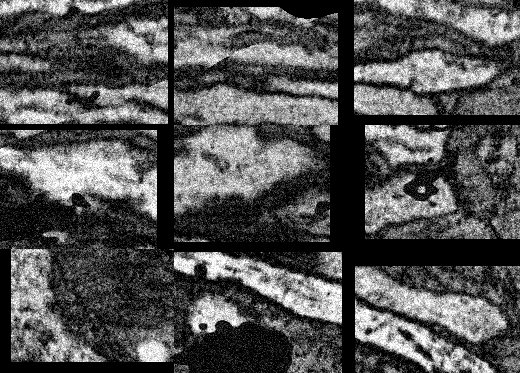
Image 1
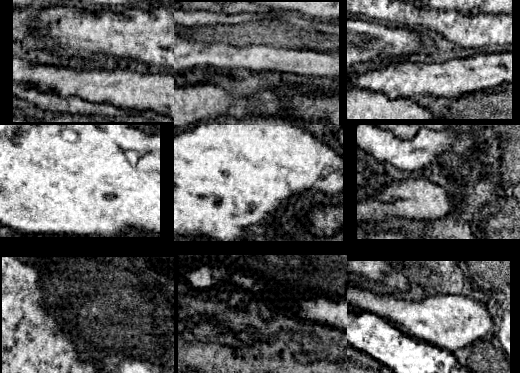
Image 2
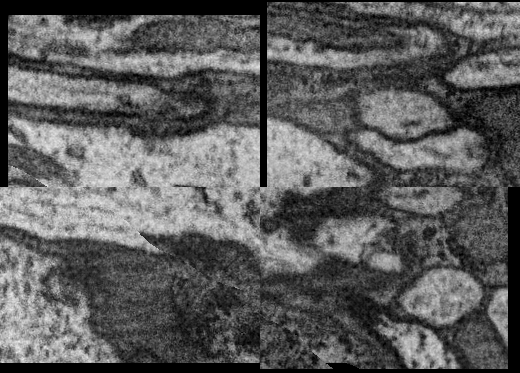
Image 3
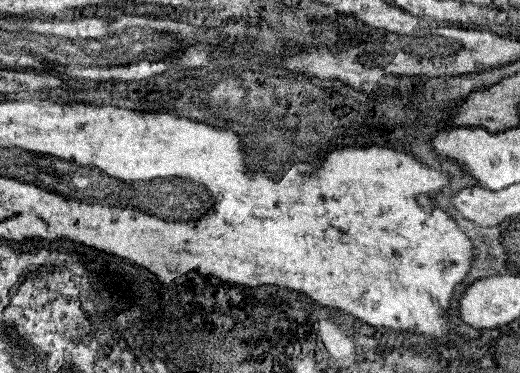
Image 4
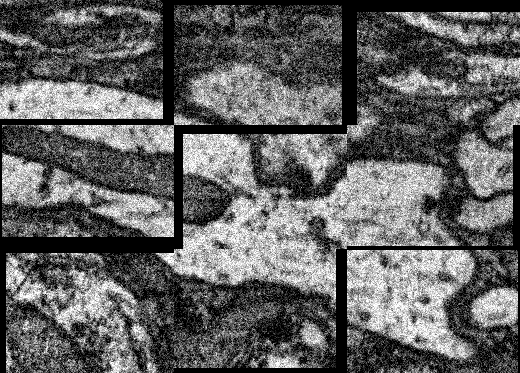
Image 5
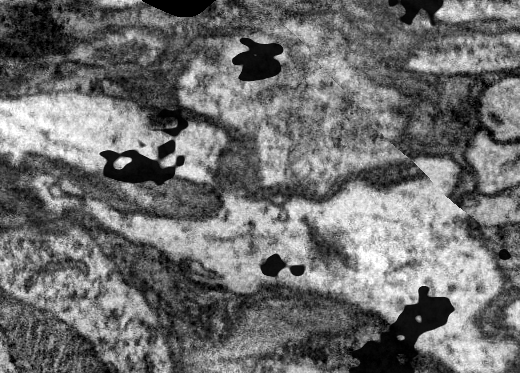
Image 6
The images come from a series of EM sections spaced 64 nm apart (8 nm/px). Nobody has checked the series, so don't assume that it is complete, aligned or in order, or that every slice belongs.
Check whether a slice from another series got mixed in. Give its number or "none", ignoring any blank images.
none

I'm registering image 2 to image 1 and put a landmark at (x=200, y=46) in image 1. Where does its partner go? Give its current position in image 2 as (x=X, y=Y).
(x=211, y=37)

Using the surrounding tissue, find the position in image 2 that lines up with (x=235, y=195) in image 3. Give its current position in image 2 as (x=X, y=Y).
(x=246, y=207)

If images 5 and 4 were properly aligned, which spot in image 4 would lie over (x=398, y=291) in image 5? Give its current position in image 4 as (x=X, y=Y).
(x=409, y=281)

